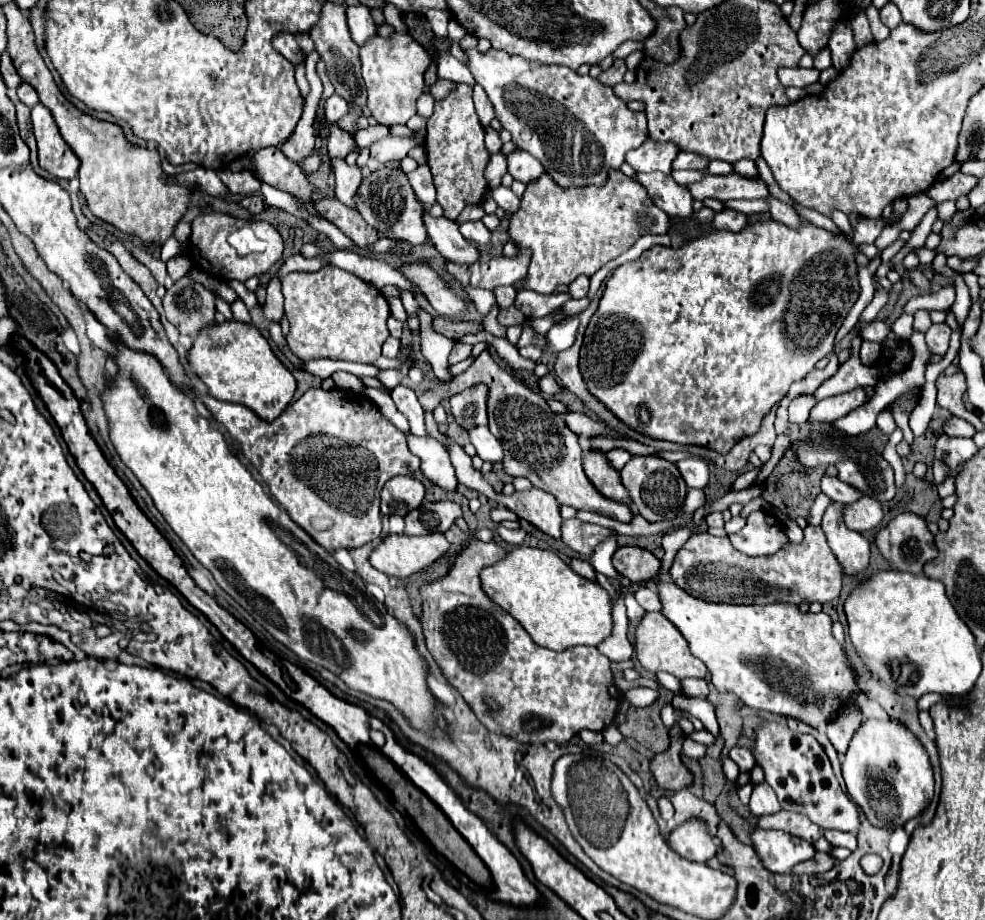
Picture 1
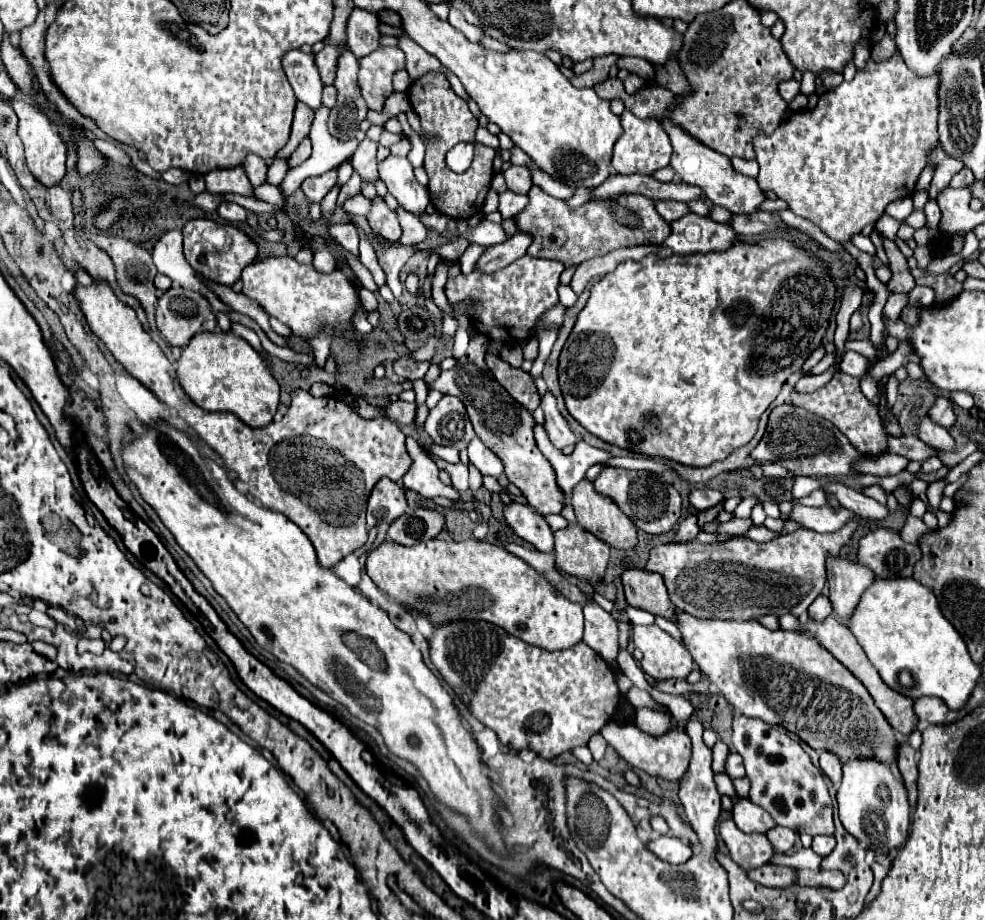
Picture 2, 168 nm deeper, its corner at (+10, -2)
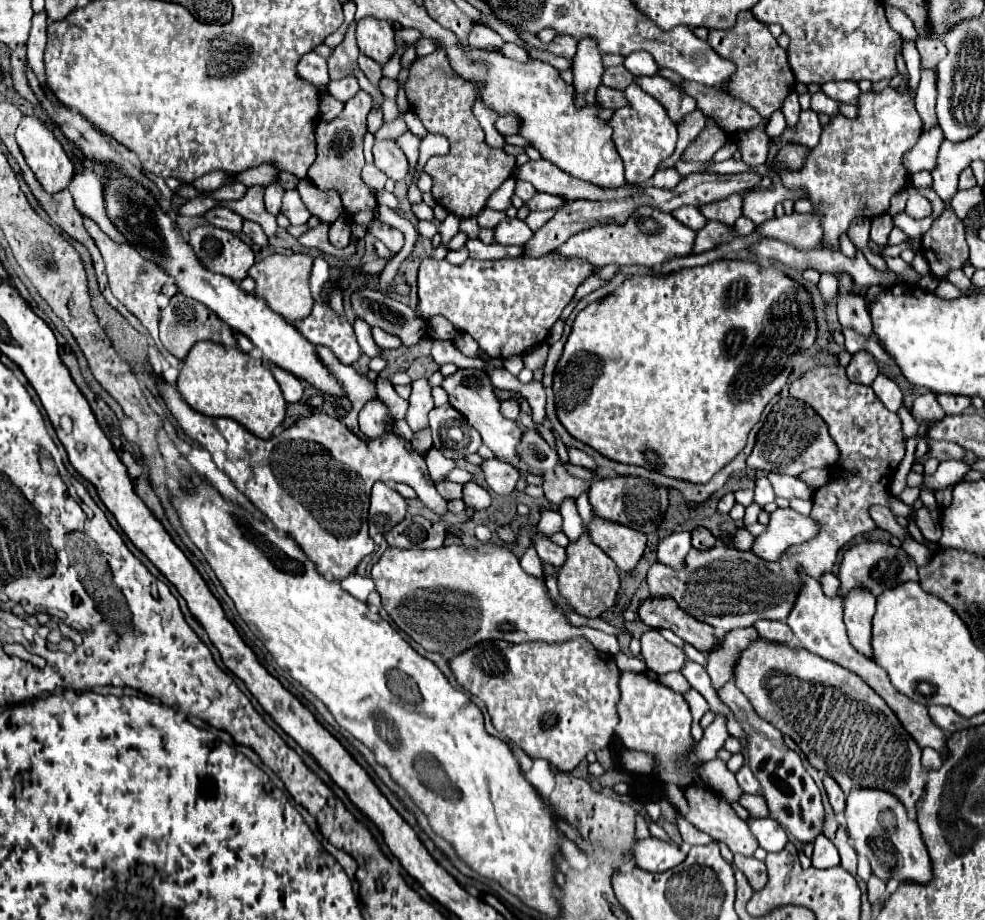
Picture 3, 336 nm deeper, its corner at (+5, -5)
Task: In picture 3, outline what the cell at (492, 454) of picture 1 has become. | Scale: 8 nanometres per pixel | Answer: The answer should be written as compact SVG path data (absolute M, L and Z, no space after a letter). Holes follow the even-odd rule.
M497 458L493 460L485 460L485 464L481 466L485 472L485 480L489 484L489 488L499 494L499 496L509 496L513 494L517 480L519 480L519 472L517 468L513 468L507 462L501 462Z

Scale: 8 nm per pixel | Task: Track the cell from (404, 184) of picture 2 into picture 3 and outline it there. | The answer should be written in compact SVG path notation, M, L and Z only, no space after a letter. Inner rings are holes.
M375 140L373 144L375 166L387 170L387 176L393 180L405 180L407 176L407 158L395 140Z

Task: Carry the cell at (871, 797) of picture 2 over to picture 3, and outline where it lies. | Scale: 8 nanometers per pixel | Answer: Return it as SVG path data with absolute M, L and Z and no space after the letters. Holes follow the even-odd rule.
M851 790L851 794L847 796L845 818L855 852L869 860L871 870L877 878L885 882L893 878L899 884L927 884L933 878L931 860L923 844L919 824L907 816L903 804L895 796L883 790Z

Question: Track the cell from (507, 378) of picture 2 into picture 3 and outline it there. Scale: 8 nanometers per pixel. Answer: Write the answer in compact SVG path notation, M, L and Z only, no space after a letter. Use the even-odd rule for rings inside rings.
M505 400L505 402L501 402L501 414L505 416L505 418L509 418L509 420L517 420L517 416L519 416L519 404L515 402L515 400Z

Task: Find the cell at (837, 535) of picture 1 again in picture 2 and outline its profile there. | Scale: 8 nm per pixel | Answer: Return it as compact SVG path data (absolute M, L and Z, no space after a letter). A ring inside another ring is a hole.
M828 555L826 573L832 609L840 621L846 621L856 609L862 593L872 585L874 575L868 567L834 555Z

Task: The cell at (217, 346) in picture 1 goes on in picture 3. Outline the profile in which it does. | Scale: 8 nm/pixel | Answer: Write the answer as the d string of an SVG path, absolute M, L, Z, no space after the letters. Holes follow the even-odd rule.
M197 342L183 362L177 380L177 392L199 414L223 416L239 422L257 438L271 438L273 430L285 418L285 400L273 374L261 360L237 348L225 348L215 342Z

